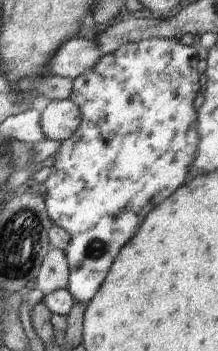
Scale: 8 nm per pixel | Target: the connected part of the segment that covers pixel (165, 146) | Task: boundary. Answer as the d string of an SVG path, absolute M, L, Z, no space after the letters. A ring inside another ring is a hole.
M146 39L143 41L136 41L135 43L126 43L117 48L112 54L103 56L99 58L99 61L86 72L83 72L81 75L78 75L73 80L73 87L72 92L69 96L69 99L72 102L79 106L80 114L81 114L81 121L78 127L78 130L74 132L74 134L67 138L66 140L61 141L61 146L58 148L58 151L53 155L54 162L50 167L50 174L49 177L43 182L40 183L40 187L38 189L38 194L44 199L45 205L47 206L47 213L48 216L52 219L54 225L63 228L70 234L69 236L69 243L68 246L63 250L64 254L67 258L67 263L69 266L69 283L67 289L70 291L70 294L75 298L76 301L81 303L86 303L91 300L91 298L96 294L96 291L100 288L100 285L104 282L108 271L110 270L111 264L113 260L116 258L116 255L120 252L120 249L131 239L136 233L137 230L140 228L142 221L146 218L146 215L155 207L155 205L159 205L161 202L164 202L176 189L179 189L184 183L187 182L186 177L188 176L189 168L193 163L194 157L197 153L197 144L199 141L199 134L197 131L197 110L194 109L194 98L196 98L196 94L198 94L198 90L201 88L200 83L200 73L198 73L198 57L197 57L197 46L186 46L178 42L176 39Z

